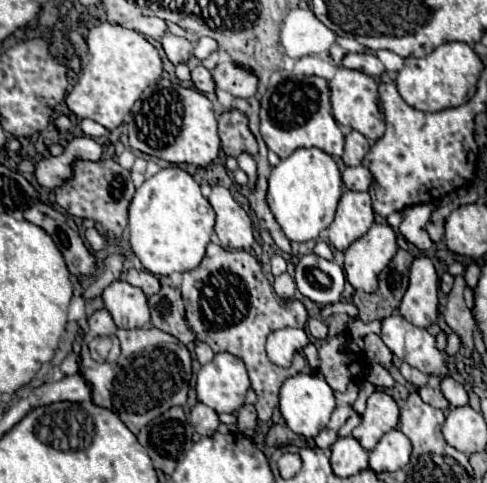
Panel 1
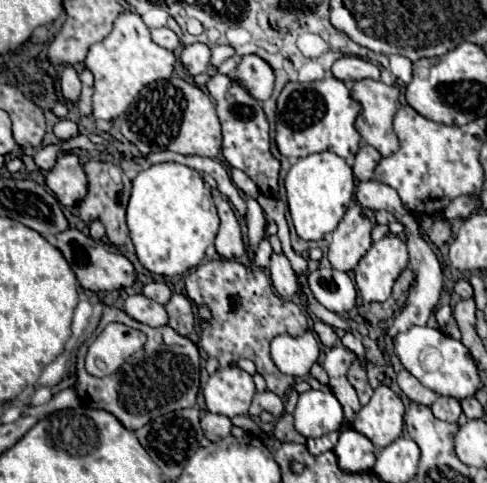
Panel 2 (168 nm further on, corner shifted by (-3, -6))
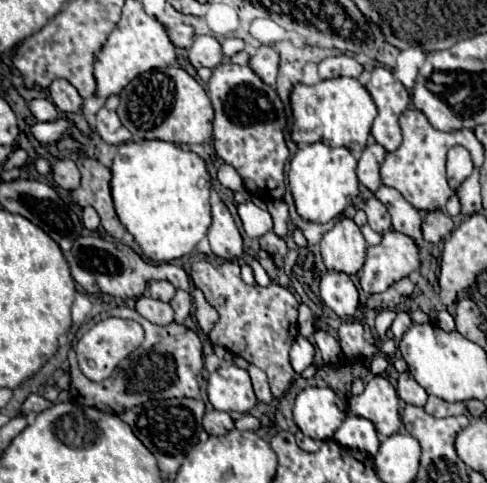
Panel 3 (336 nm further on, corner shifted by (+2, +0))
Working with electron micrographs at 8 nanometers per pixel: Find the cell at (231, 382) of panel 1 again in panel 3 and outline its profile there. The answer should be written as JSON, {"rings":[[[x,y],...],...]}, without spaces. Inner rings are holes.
{"rings":[[[222,364],[208,376],[208,400],[216,410],[250,412],[256,406],[256,396],[248,372],[236,364]]]}

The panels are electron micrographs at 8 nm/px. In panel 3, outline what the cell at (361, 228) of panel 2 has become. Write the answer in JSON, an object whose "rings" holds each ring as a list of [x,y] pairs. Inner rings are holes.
{"rings":[[[340,218],[334,228],[322,236],[320,252],[328,270],[356,274],[364,264],[366,240],[352,218]]]}

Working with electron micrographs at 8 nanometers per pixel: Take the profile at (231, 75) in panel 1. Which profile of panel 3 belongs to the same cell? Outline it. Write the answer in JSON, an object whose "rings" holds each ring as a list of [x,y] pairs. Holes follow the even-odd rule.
{"rings":[[[260,46],[260,48],[252,54],[248,66],[256,72],[256,76],[258,76],[264,84],[274,86],[276,74],[278,74],[278,54],[276,54],[274,48],[270,48],[270,46]]]}

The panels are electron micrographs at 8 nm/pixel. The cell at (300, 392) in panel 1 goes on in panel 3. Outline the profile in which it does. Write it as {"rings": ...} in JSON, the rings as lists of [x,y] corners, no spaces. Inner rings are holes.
{"rings":[[[304,388],[292,408],[296,426],[310,438],[330,440],[334,430],[346,418],[346,400],[336,396],[330,388]]]}

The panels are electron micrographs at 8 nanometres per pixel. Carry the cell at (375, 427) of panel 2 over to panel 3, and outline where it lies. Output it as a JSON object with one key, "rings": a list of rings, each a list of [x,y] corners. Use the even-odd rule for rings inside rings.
{"rings":[[[374,376],[360,396],[348,400],[354,416],[366,418],[382,436],[392,436],[400,428],[400,400],[394,386],[384,376]]]}

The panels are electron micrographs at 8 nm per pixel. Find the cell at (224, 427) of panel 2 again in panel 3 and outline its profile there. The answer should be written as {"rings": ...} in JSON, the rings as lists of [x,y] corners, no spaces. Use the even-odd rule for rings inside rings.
{"rings":[[[210,410],[204,414],[204,430],[208,434],[214,436],[222,436],[226,432],[230,432],[234,428],[232,418],[228,416],[228,412],[220,412],[220,410]]]}

